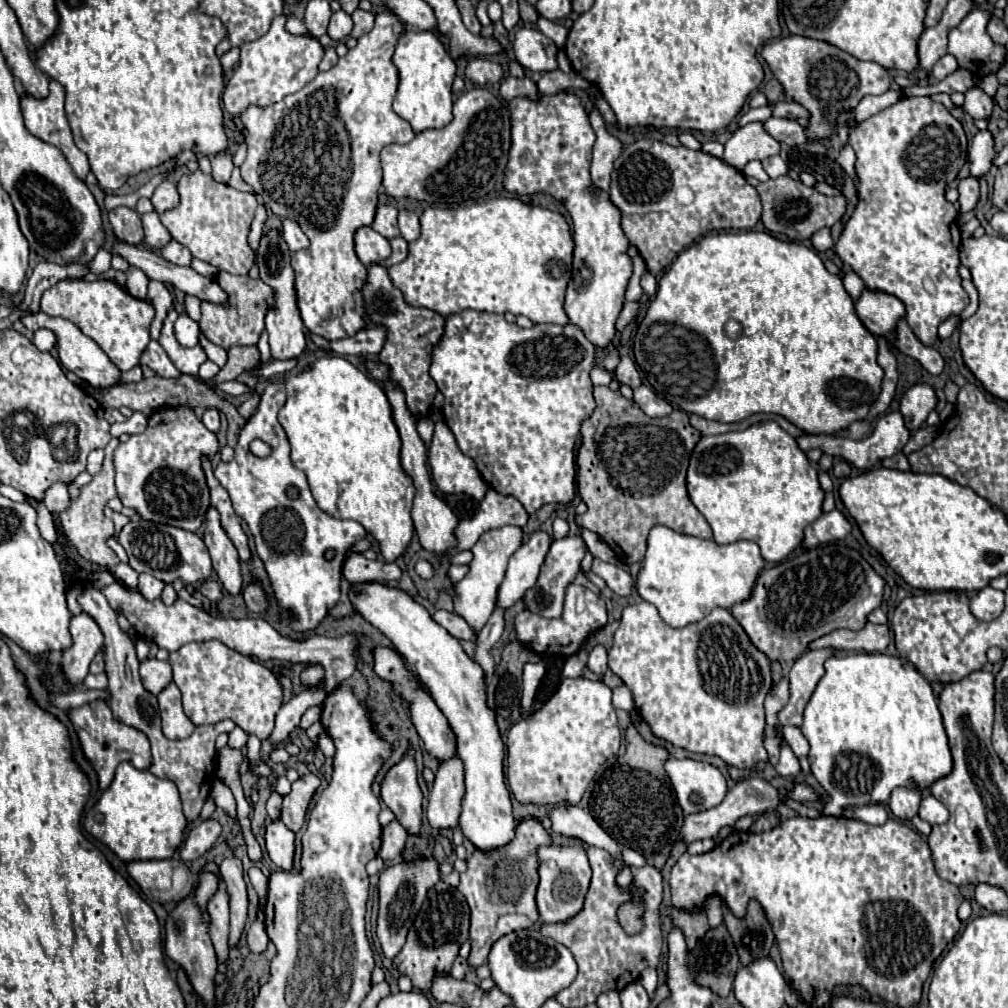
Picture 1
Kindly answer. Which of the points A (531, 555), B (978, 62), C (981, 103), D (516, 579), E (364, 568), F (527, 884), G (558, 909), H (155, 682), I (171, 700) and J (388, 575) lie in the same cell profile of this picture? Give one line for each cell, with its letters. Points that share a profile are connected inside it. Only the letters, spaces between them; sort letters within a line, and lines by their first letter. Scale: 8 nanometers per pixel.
A D
B
C
E J
F
G
H
I

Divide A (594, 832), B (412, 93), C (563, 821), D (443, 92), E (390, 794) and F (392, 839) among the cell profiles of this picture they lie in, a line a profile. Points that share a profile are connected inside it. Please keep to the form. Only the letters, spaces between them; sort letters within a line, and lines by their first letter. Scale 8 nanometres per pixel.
A C
B D
E
F

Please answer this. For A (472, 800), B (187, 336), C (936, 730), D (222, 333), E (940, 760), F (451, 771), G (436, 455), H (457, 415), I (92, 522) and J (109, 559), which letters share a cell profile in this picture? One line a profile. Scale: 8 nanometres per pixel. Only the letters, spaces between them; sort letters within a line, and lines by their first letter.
A
B
C E
D
F
G
H
I J

